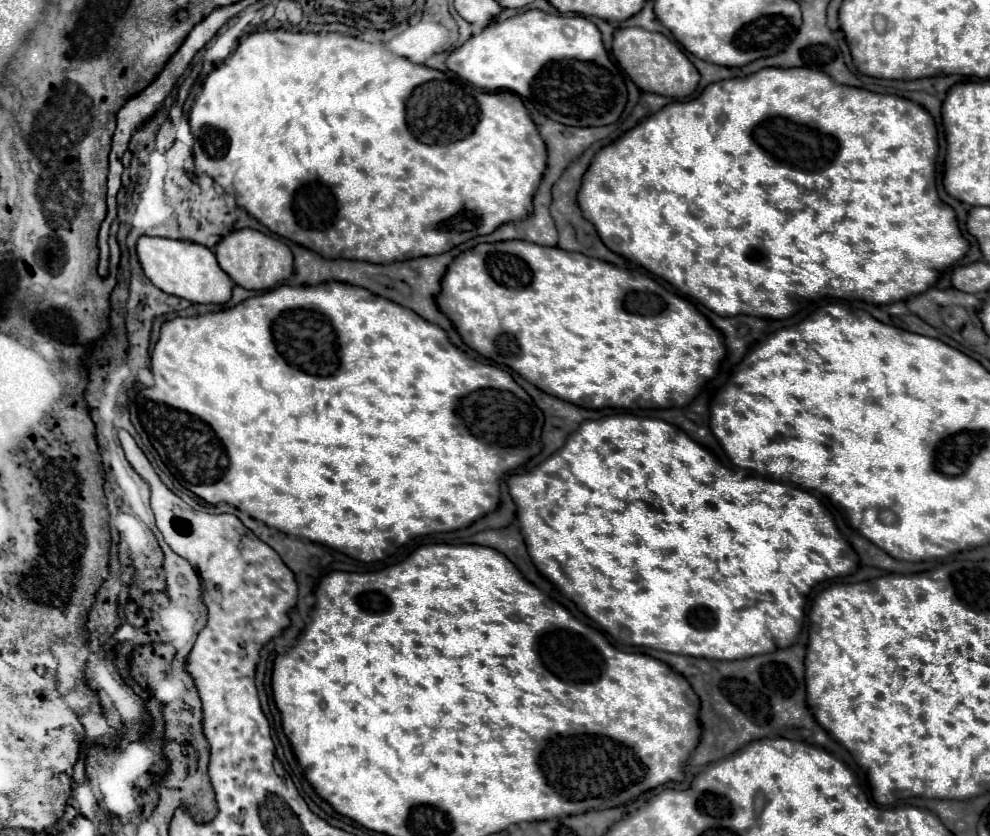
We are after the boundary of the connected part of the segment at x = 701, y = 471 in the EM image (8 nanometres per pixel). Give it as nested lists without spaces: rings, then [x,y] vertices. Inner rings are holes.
[[[616,414],[602,420],[586,420],[572,432],[566,444],[524,474],[512,474],[508,478],[508,490],[516,504],[516,520],[526,540],[534,566],[554,584],[560,592],[572,600],[578,610],[592,618],[606,634],[622,644],[638,644],[672,654],[686,654],[710,660],[738,660],[744,656],[756,656],[760,652],[776,652],[776,648],[788,648],[804,618],[804,598],[822,580],[852,574],[858,566],[854,548],[840,536],[834,526],[832,514],[812,496],[796,484],[778,482],[756,474],[740,474],[720,466],[700,444],[690,440],[686,432],[656,418],[638,418],[632,414]]]

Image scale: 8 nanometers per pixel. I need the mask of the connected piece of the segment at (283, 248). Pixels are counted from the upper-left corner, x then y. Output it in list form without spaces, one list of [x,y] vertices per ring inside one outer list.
[[[250,228],[232,230],[224,238],[220,238],[220,242],[214,246],[214,254],[220,268],[232,278],[232,282],[248,290],[270,290],[276,284],[288,280],[294,270],[292,252],[284,242]]]

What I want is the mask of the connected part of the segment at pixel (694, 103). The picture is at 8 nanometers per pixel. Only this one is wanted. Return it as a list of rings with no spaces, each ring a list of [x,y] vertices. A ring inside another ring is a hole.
[[[762,68],[762,70],[758,70],[758,72],[754,72],[754,74],[746,76],[746,78],[730,78],[730,80],[714,82],[714,84],[706,86],[702,90],[702,94],[696,96],[690,102],[670,102],[662,110],[658,110],[658,112],[650,114],[648,118],[644,118],[632,130],[624,132],[616,142],[612,142],[610,146],[604,146],[594,156],[594,160],[590,162],[586,174],[582,176],[582,186],[578,190],[578,206],[582,210],[582,216],[588,222],[594,224],[600,240],[612,252],[624,256],[626,260],[632,260],[632,262],[644,266],[654,276],[666,278],[682,294],[696,298],[698,302],[702,302],[704,306],[708,306],[710,310],[714,310],[720,316],[748,314],[748,316],[758,316],[758,318],[782,320],[782,318],[788,318],[793,315],[800,307],[805,306],[808,300],[854,300],[854,298],[860,298],[860,300],[870,302],[870,304],[890,304],[890,302],[906,300],[910,296],[926,292],[938,280],[940,272],[944,272],[946,268],[956,264],[968,252],[968,242],[960,236],[960,230],[958,230],[956,218],[954,218],[954,210],[948,204],[944,204],[938,198],[938,194],[936,194],[936,186],[934,186],[934,156],[936,156],[936,152],[938,152],[938,144],[936,144],[934,118],[930,116],[930,112],[926,108],[922,108],[920,104],[916,104],[912,100],[906,100],[906,98],[900,98],[900,96],[890,96],[890,94],[876,94],[876,92],[868,92],[868,90],[862,90],[862,88],[842,86],[842,84],[836,84],[828,74],[824,74],[820,70],[812,70],[812,68]]]

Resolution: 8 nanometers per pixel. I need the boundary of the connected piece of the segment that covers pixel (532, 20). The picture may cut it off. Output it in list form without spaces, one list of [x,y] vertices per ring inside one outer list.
[[[526,10],[508,20],[490,22],[480,34],[470,36],[460,48],[446,58],[450,72],[470,82],[476,88],[496,92],[510,90],[566,126],[606,126],[618,120],[626,106],[626,86],[620,68],[608,58],[600,30],[584,16],[554,16],[542,10]]]

